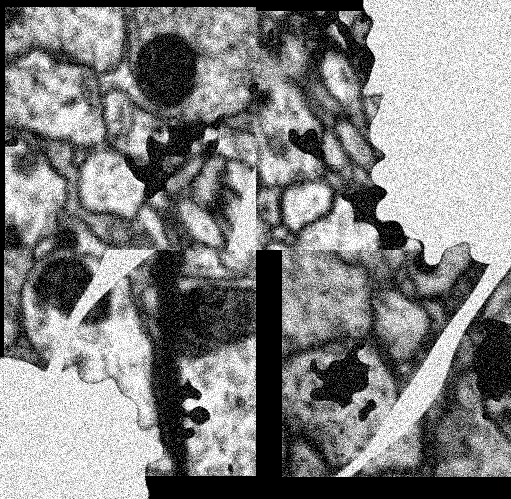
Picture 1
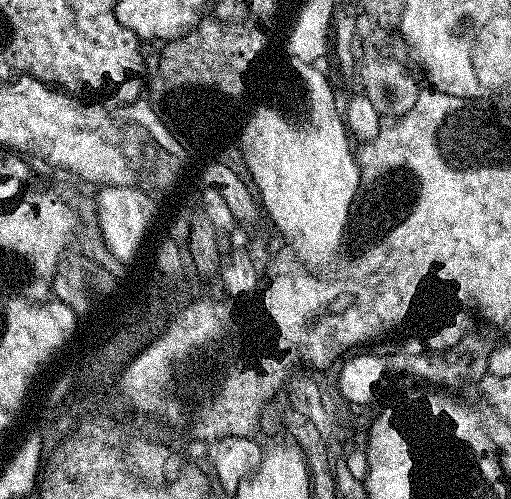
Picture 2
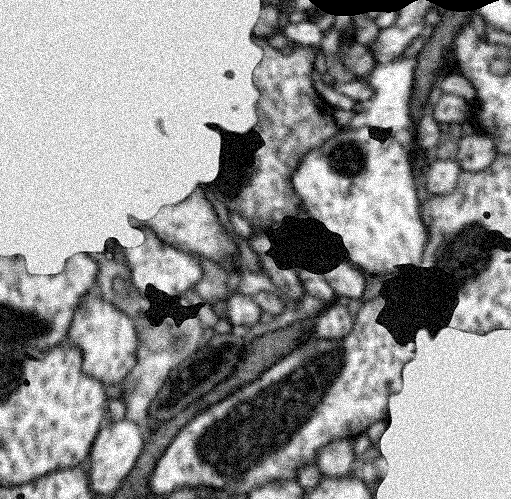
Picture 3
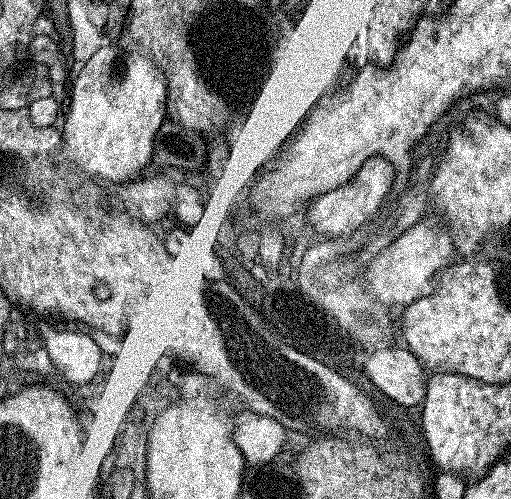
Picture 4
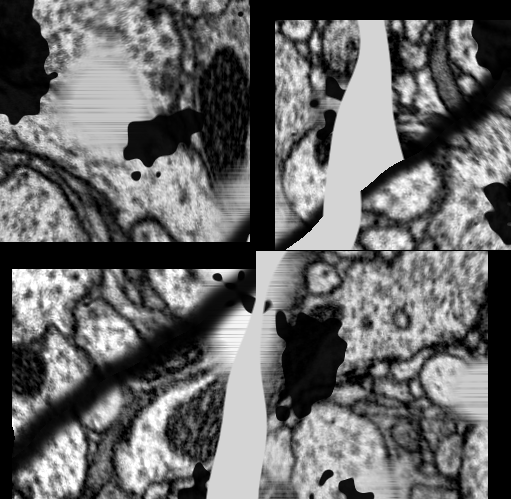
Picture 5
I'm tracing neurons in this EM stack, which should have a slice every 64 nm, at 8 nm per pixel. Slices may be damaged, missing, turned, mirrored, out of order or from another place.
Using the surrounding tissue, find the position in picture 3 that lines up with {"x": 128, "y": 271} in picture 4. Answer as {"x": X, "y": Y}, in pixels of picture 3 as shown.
{"x": 384, "y": 351}

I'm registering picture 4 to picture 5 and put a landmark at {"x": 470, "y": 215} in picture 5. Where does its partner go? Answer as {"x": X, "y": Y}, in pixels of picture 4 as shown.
{"x": 53, "y": 176}

